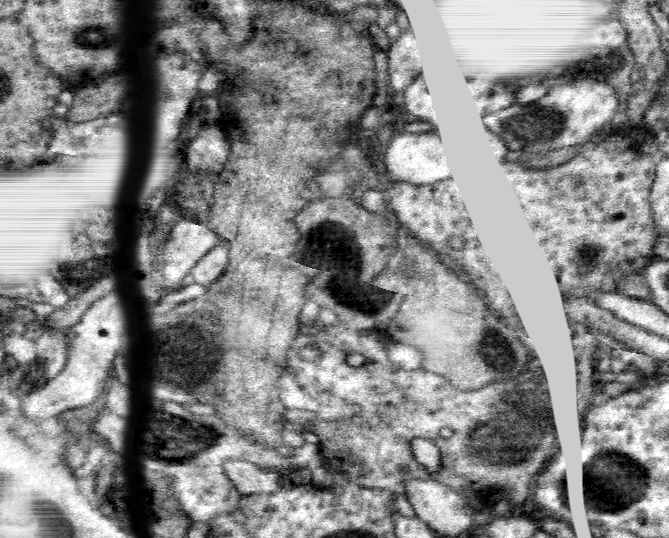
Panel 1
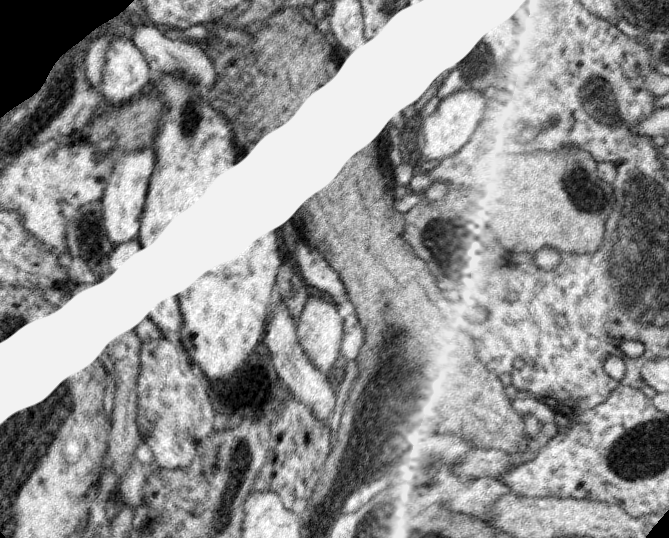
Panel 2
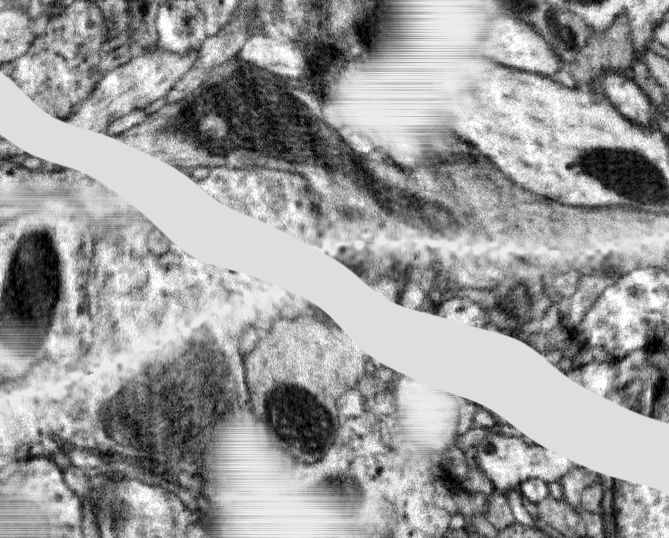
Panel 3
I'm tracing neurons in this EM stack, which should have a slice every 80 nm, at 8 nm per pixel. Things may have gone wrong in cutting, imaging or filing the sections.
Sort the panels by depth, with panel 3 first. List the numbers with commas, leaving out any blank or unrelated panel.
3, 2, 1

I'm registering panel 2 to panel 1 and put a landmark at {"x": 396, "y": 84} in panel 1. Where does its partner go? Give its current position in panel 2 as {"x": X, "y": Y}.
{"x": 349, "y": 35}

